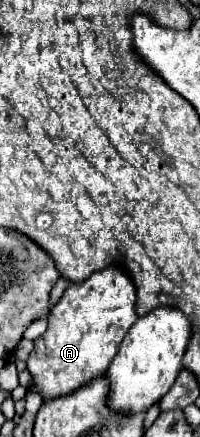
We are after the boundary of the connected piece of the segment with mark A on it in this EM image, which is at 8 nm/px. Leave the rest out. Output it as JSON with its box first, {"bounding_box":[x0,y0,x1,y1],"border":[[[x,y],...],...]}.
{"bounding_box":[27,264,137,400],"border":[[[117,264],[91,274],[91,278],[87,278],[81,284],[71,284],[65,290],[63,298],[57,302],[57,306],[53,306],[53,310],[51,310],[47,332],[33,342],[35,348],[27,360],[27,370],[33,378],[33,390],[39,392],[43,396],[43,400],[53,400],[59,396],[73,394],[75,390],[83,388],[91,380],[105,376],[113,356],[119,350],[123,336],[135,322],[137,322],[135,286],[133,286],[131,278],[127,276],[127,272],[121,270]]]}

